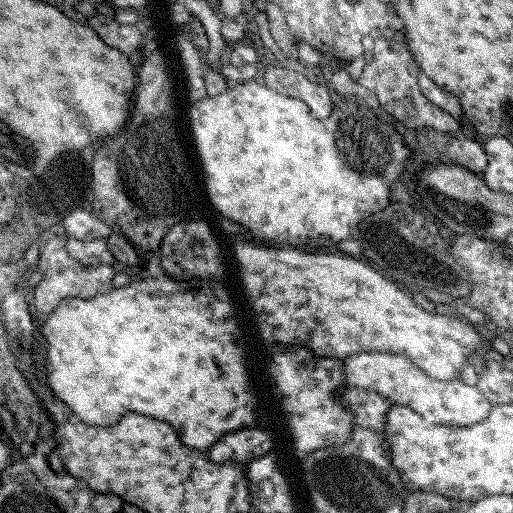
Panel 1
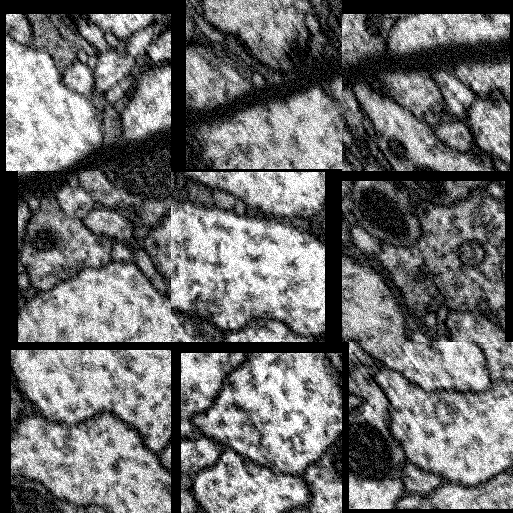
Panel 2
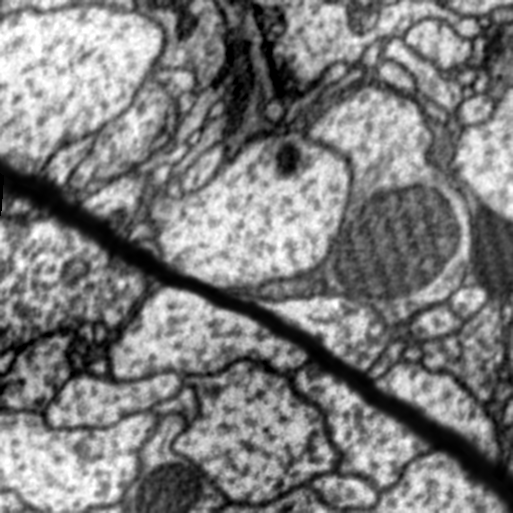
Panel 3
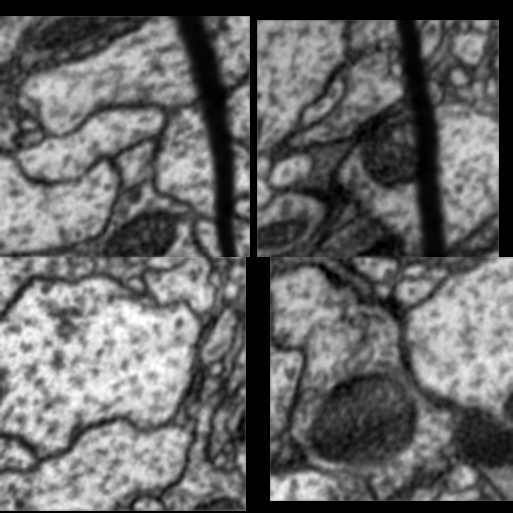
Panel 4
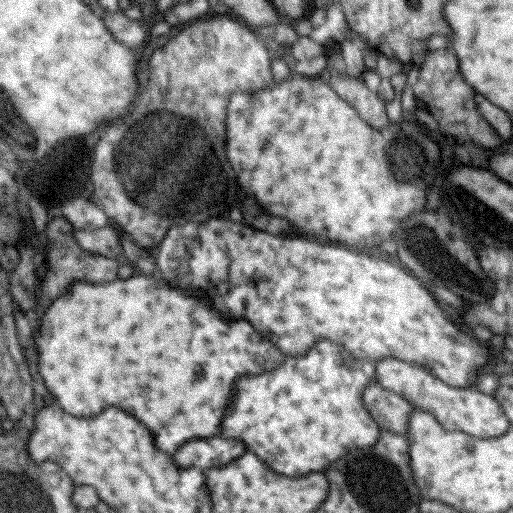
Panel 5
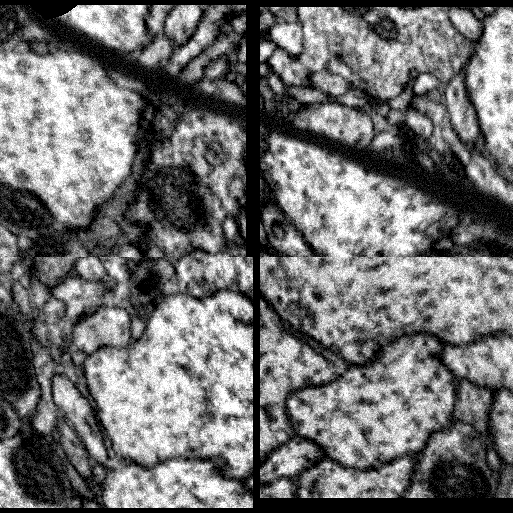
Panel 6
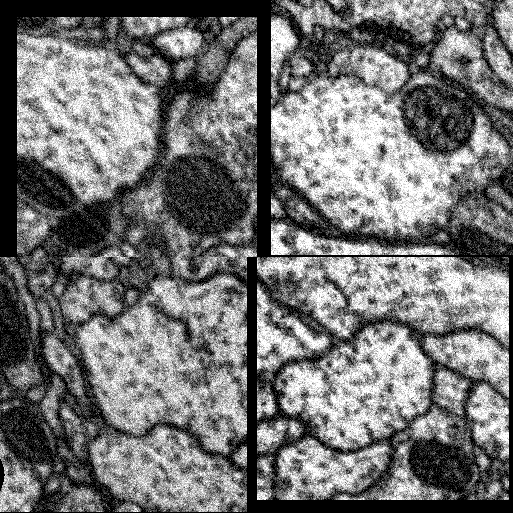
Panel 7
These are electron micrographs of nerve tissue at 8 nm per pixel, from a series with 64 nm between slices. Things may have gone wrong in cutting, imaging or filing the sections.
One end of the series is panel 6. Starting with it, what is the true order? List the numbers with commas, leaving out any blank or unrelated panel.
6, 7, 4, 1, 5, 3, 2

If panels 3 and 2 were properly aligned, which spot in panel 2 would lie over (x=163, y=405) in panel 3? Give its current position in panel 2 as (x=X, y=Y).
(x=376, y=361)

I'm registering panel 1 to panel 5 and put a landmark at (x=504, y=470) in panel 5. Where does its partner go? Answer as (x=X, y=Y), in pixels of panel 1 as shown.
(x=487, y=453)

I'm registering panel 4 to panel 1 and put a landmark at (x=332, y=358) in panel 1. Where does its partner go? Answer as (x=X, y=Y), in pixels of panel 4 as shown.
(x=183, y=107)

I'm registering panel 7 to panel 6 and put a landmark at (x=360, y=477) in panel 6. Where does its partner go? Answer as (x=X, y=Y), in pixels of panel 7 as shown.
(x=346, y=456)

